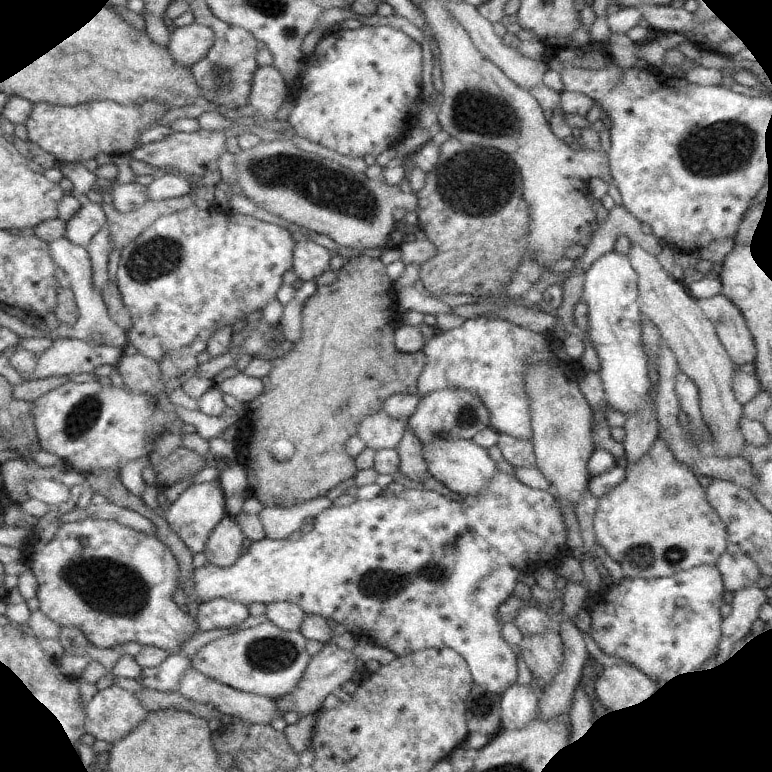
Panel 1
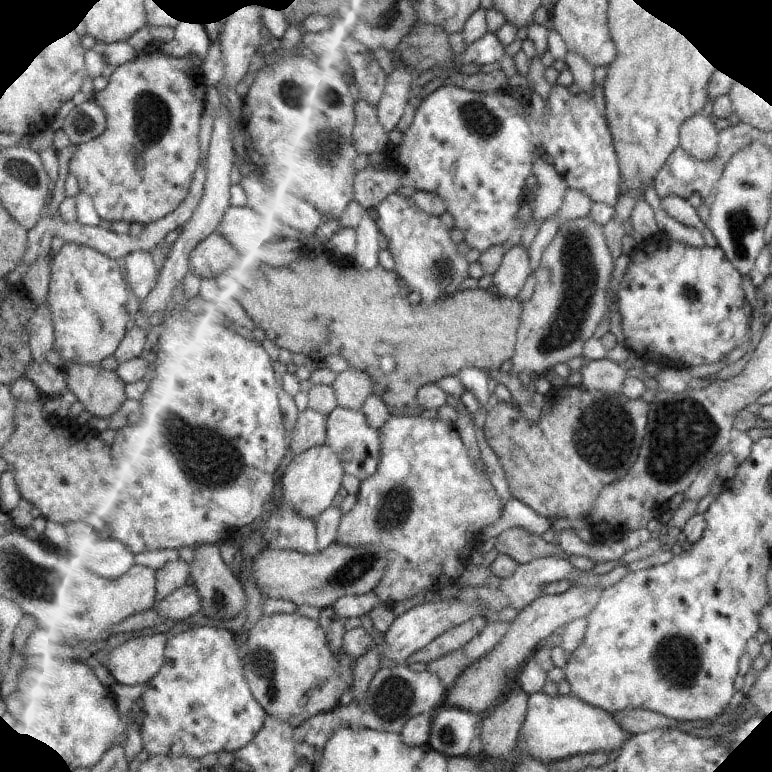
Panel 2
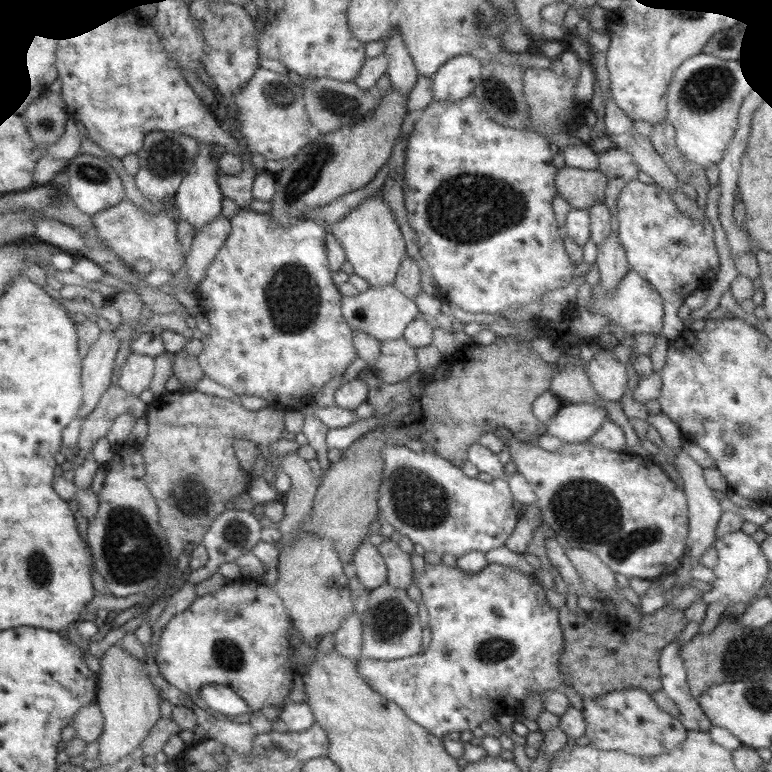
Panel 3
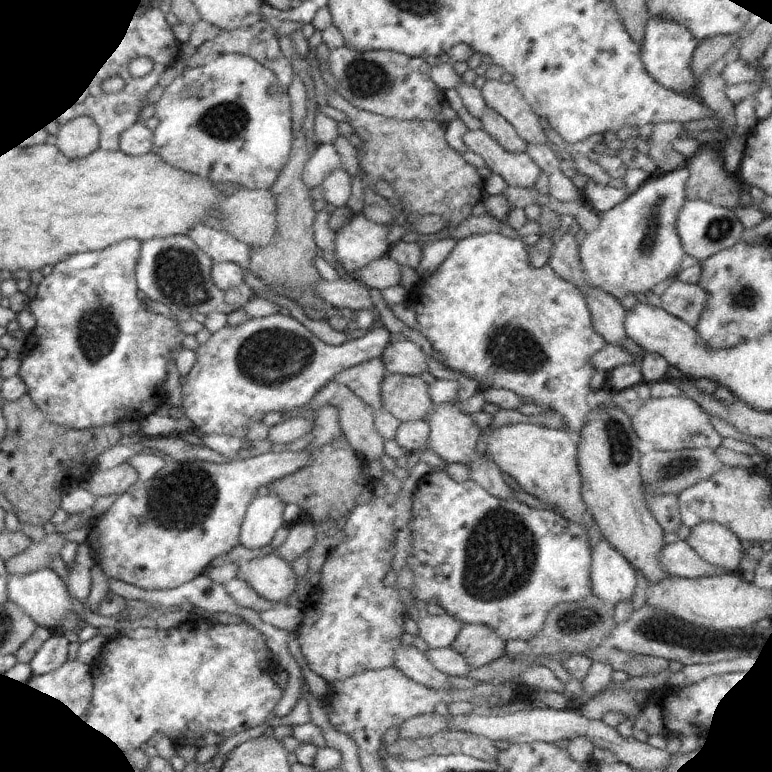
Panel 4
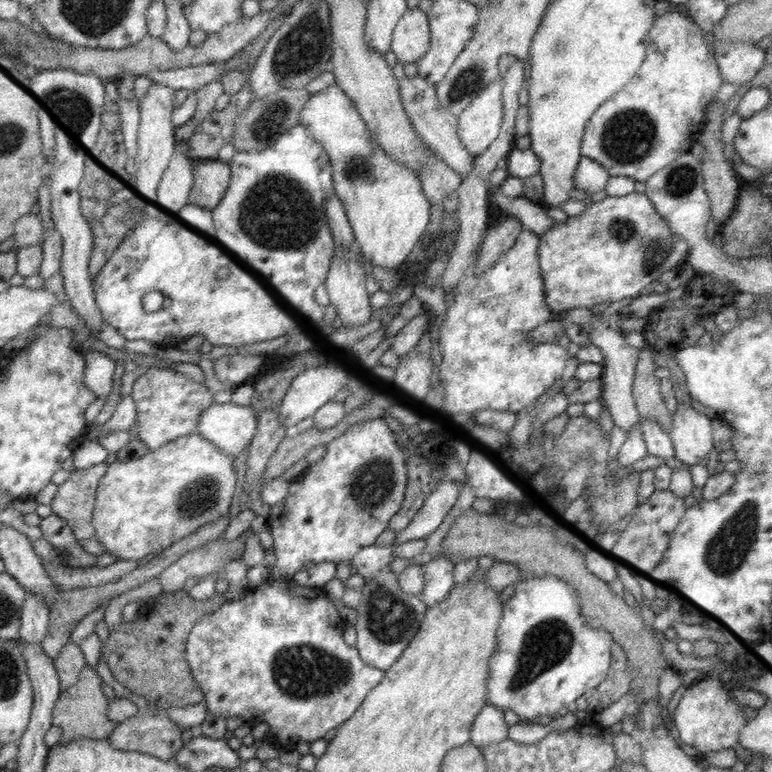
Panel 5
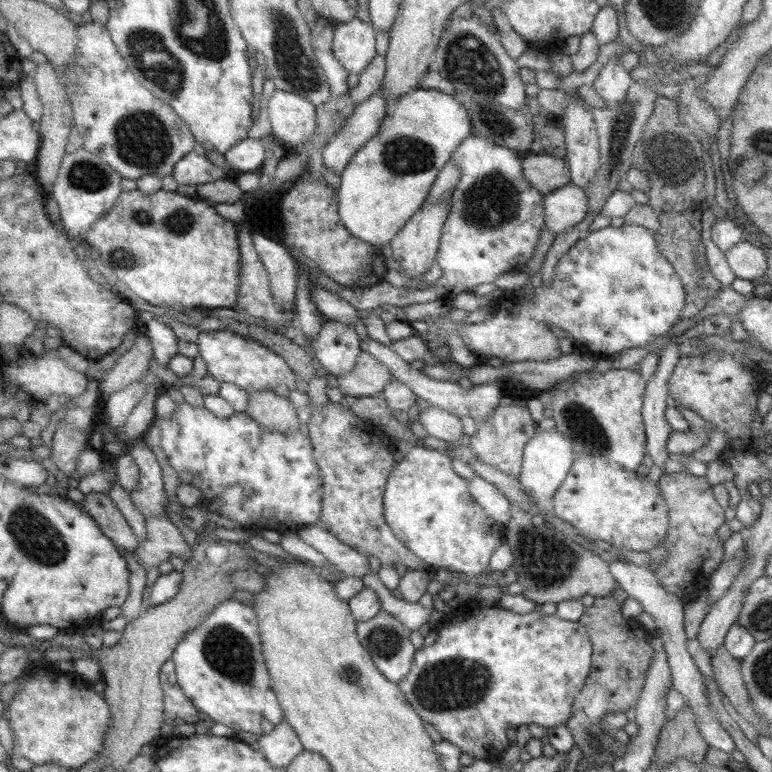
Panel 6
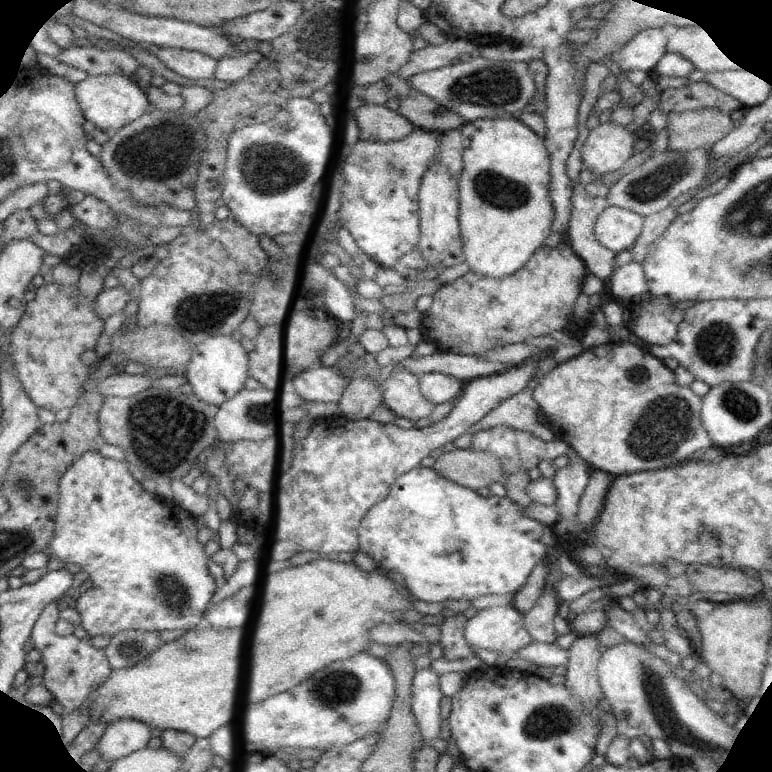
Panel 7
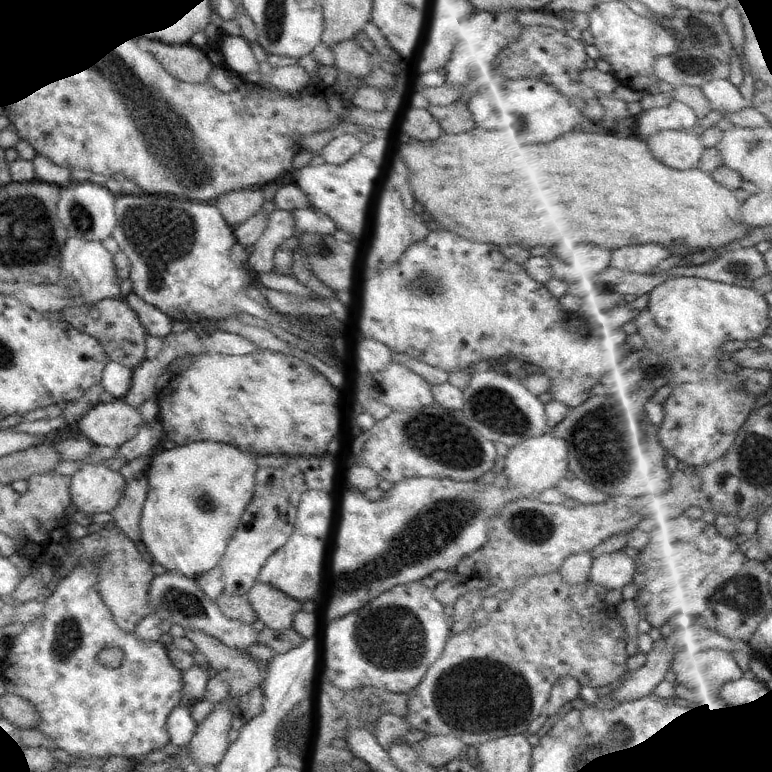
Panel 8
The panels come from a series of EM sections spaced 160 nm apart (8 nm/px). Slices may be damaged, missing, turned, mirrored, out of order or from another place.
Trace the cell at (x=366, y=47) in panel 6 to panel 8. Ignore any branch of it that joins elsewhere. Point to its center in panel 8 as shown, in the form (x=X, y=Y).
(x=96, y=488)

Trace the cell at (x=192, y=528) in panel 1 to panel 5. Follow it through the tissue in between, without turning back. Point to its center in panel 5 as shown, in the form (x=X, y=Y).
(x=233, y=427)

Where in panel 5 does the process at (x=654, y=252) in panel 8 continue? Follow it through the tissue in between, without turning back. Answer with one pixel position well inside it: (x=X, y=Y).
(x=387, y=620)

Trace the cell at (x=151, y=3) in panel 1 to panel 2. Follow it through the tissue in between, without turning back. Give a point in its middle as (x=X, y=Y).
(x=760, y=105)

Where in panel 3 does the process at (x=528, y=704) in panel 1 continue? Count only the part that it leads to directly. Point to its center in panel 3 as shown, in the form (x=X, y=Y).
(x=457, y=79)

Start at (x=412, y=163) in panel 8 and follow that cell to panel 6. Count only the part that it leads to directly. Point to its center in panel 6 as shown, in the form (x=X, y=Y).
(x=381, y=759)

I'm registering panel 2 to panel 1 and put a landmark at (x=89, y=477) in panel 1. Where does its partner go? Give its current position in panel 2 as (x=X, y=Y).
(x=244, y=113)

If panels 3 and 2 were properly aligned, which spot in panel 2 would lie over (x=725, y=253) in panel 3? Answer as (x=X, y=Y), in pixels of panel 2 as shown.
(x=47, y=252)

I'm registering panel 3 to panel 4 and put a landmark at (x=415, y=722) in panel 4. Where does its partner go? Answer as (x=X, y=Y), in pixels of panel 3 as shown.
(x=665, y=197)

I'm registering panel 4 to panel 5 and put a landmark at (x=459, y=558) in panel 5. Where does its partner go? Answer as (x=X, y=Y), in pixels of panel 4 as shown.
(x=256, y=240)

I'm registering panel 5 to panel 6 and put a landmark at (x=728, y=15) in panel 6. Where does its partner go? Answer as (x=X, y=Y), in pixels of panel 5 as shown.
(x=37, y=23)

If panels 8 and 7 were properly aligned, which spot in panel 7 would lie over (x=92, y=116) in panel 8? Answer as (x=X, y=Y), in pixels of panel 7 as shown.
(x=765, y=496)

